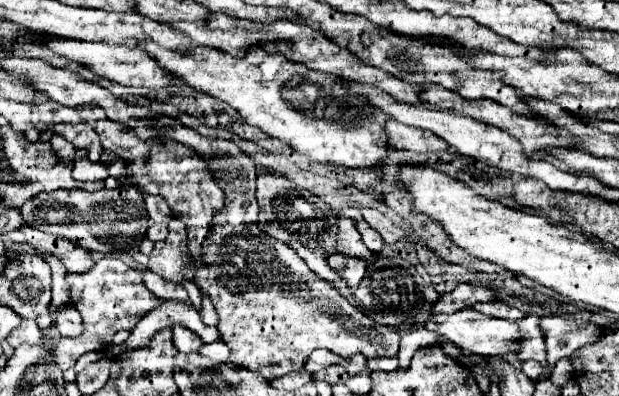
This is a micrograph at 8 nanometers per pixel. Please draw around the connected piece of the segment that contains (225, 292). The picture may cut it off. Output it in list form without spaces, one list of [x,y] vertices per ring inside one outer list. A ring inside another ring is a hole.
[[[251,160],[251,172],[249,170],[241,170],[235,172],[237,180],[237,190],[223,190],[225,192],[225,214],[221,218],[213,218],[213,226],[207,234],[207,238],[201,244],[201,256],[199,260],[195,258],[182,258],[188,253],[187,239],[184,234],[186,228],[184,222],[178,218],[173,218],[168,224],[168,236],[165,240],[157,242],[153,252],[149,254],[149,270],[159,274],[161,278],[165,278],[167,282],[173,284],[181,284],[185,280],[193,282],[203,294],[209,296],[211,304],[215,306],[217,314],[219,314],[219,330],[223,336],[223,342],[229,346],[231,356],[229,362],[247,370],[255,370],[259,372],[263,378],[275,378],[293,370],[303,370],[309,354],[317,348],[331,348],[339,344],[339,312],[335,312],[335,308],[343,306],[343,298],[339,296],[339,292],[335,288],[329,288],[325,280],[319,280],[305,262],[301,262],[301,258],[297,258],[297,254],[291,250],[291,258],[289,258],[289,248],[287,248],[287,256],[285,256],[285,244],[281,244],[279,240],[271,240],[265,232],[259,230],[259,222],[257,222],[257,200],[255,200],[255,180],[257,180],[257,170],[255,164]],[[251,244],[259,244],[261,248],[257,248],[257,254],[245,254],[249,250]]]

